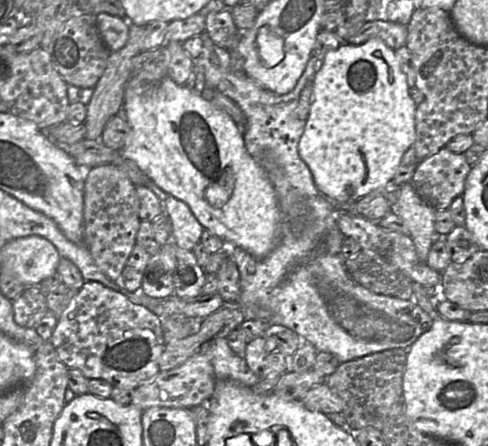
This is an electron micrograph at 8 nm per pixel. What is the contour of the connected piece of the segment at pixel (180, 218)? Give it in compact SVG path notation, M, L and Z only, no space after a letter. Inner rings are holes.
M168 196L165 204L165 215L172 225L172 242L182 249L193 250L201 240L204 227L183 201Z

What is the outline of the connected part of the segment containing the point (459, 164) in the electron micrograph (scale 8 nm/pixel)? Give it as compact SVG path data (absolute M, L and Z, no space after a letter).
M446 147L437 153L419 162L412 184L418 195L434 210L447 210L453 200L463 196L465 183L472 166L467 162L463 154L451 152Z

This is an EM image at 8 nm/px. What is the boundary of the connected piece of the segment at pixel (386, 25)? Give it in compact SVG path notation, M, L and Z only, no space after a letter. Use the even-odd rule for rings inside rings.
M374 20L366 21L356 34L352 35L346 42L351 45L361 45L372 38L379 38L393 50L406 44L408 36L408 25Z

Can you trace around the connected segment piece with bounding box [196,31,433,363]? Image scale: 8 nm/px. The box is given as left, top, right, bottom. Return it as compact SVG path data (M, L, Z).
M205 33L199 35L203 48L196 63L203 69L205 87L216 89L233 100L245 115L242 129L245 147L251 157L263 169L272 183L280 210L279 240L276 247L265 257L255 258L240 247L235 247L230 257L235 261L240 273L241 294L237 302L226 302L225 306L237 308L261 308L271 312L269 325L282 325L296 332L303 340L309 342L318 352L334 354L340 363L348 362L363 356L394 348L408 349L422 334L429 331L433 320L414 300L375 294L357 284L347 273L341 254L321 254L304 264L305 255L310 255L322 236L329 230L338 227L337 221L342 214L338 205L331 202L317 189L312 174L298 153L298 144L304 132L306 121L295 115L303 88L312 83L320 61L310 57L306 68L294 89L284 95L277 95L259 86L243 73L234 72L231 68L230 54L227 49L215 45Z

